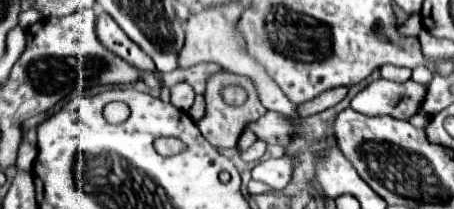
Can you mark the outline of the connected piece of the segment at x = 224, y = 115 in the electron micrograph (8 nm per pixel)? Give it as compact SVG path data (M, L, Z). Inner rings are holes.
M221 71L219 75L221 75L221 79L225 81L225 85L227 85L227 83L239 83L241 87L245 87L245 89L249 91L249 99L247 99L247 103L241 105L241 107L227 107L225 101L221 99L221 89L223 89L223 87L207 87L207 89L205 89L207 113L205 113L205 117L203 117L201 121L197 121L197 127L199 127L199 131L205 135L205 139L207 139L213 147L235 147L235 145L237 145L237 139L239 139L239 135L241 135L241 131L245 129L245 125L251 123L251 121L257 121L261 115L265 115L267 109L261 105L259 97L257 97L257 89L255 89L255 85L253 85L253 81L251 81L249 77L233 75L233 73L229 73L229 71Z

